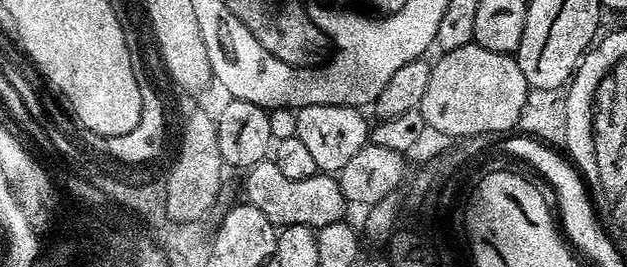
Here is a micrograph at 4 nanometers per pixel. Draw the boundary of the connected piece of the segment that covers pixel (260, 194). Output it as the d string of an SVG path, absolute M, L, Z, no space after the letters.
M266 161L248 168L244 175L244 198L278 228L307 225L316 229L346 218L347 204L341 187L332 174L318 173L311 177L303 177L303 181L294 181L292 177L283 177L283 173L279 173L279 165Z

